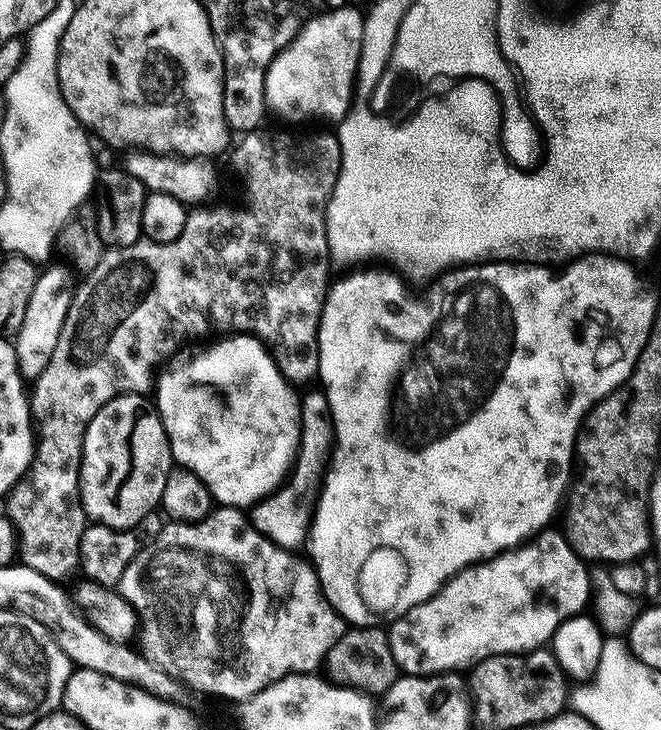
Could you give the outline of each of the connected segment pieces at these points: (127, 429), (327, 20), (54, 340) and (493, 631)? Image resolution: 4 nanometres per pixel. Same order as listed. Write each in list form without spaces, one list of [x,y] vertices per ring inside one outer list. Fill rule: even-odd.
[[[129,394],[106,402],[106,406],[94,414],[84,439],[80,467],[84,513],[89,521],[102,526],[139,529],[146,514],[160,508],[162,490],[166,490],[166,478],[170,478],[173,467],[162,418],[147,395]]]
[[[355,6],[324,10],[313,16],[270,62],[266,74],[269,113],[284,120],[343,120],[354,99],[364,22],[365,17]]]
[[[56,264],[53,268],[43,269],[38,282],[34,282],[34,294],[30,294],[30,302],[26,306],[26,318],[22,318],[22,326],[14,334],[16,357],[20,367],[20,375],[25,381],[35,382],[46,370],[46,362],[50,362],[50,354],[54,354],[54,346],[58,346],[58,334],[62,334],[62,326],[66,322],[66,314],[72,305],[74,291],[74,272],[71,267]]]
[[[545,530],[535,538],[508,549],[507,552],[501,552],[499,556],[492,556],[488,560],[481,560],[478,564],[471,564],[468,568],[461,570],[457,576],[451,576],[429,600],[414,606],[405,616],[395,617],[389,623],[392,625],[387,625],[386,631],[388,640],[391,642],[391,649],[394,650],[394,660],[398,662],[401,673],[406,676],[438,676],[442,672],[460,672],[471,669],[481,660],[491,656],[510,656],[534,652],[543,649],[551,641],[554,630],[558,630],[558,626],[562,622],[566,622],[566,618],[581,615],[589,607],[590,597],[594,591],[589,565],[581,560],[580,555],[572,549],[568,539],[564,537],[563,531],[552,531]]]

